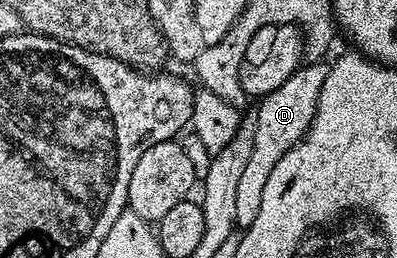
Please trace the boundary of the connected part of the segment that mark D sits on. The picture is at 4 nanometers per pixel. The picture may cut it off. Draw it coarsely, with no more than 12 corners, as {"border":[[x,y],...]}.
{"border":[[303,64],[259,100],[236,224],[250,227],[276,162],[305,138],[330,66]]}

